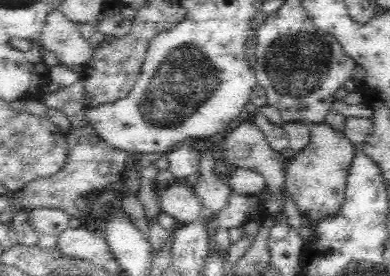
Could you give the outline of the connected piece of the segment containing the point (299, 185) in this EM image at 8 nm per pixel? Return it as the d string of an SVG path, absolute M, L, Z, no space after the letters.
M325 123L310 125L309 143L286 161L284 170L286 193L303 213L302 217L308 217L317 224L321 219L339 213L346 195L348 171L357 148L346 138L344 131L337 132Z

